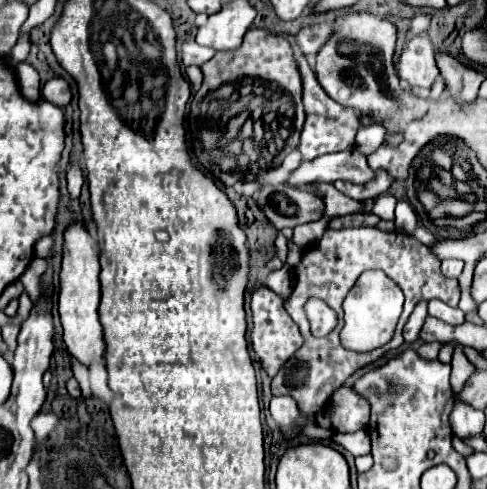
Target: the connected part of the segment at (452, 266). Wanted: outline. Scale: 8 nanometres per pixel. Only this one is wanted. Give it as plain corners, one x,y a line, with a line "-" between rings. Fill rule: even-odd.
446,260
446,262
442,262
442,274
446,278
458,278
462,274
462,268
464,268
464,264
460,260

